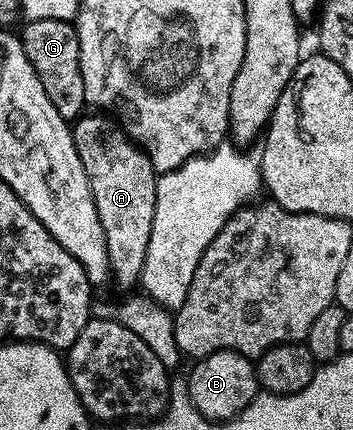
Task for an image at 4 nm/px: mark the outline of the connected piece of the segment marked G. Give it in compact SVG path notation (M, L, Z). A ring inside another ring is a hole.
M32 19L25 26L20 31L24 53L28 61L32 61L32 69L36 69L36 77L40 77L40 85L44 85L48 101L52 101L60 117L67 121L77 120L87 110L88 104L84 97L84 77L80 77L80 41L73 22L64 19Z

